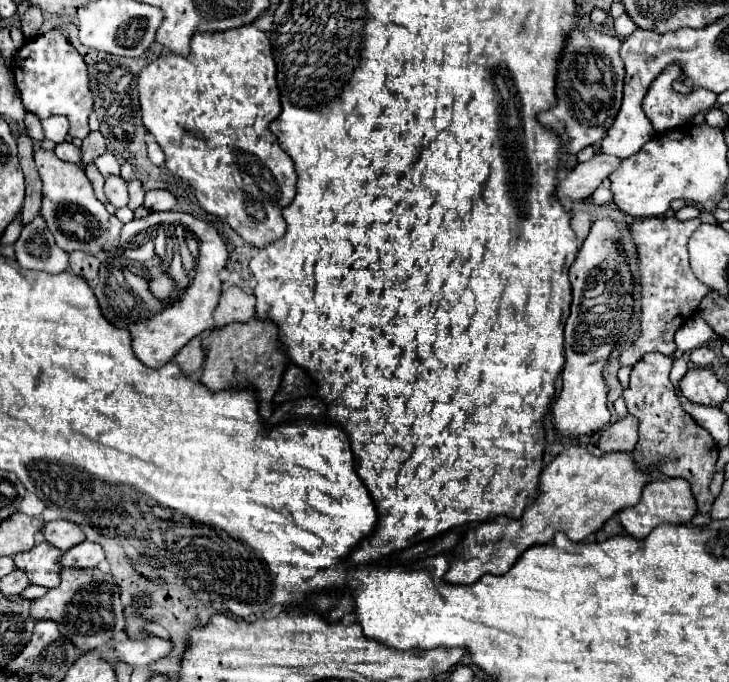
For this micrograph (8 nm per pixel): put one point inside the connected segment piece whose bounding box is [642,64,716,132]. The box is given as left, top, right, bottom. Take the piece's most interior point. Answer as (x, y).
(666, 109)

